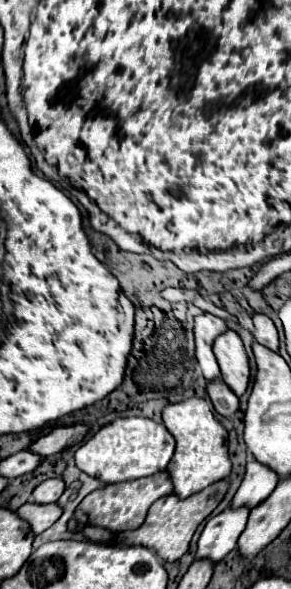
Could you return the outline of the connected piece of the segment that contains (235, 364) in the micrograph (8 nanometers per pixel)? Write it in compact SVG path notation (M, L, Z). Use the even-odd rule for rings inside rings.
M227 328L215 340L213 354L221 368L221 378L237 396L241 396L249 384L249 358L239 334Z

